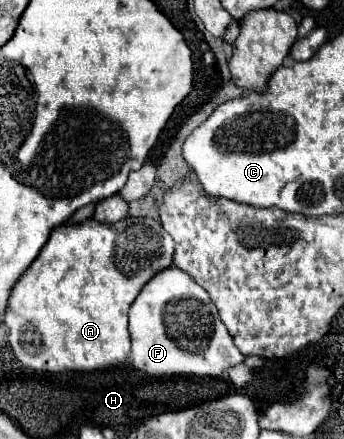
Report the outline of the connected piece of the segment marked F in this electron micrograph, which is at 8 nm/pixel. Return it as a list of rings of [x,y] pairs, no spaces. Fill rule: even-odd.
[[[176,266],[160,270],[144,284],[144,288],[140,290],[140,294],[129,308],[128,317],[132,344],[131,364],[136,370],[148,376],[174,376],[174,374],[224,376],[228,366],[244,362],[244,354],[234,346],[208,292]],[[180,312],[192,324],[192,330],[188,328],[186,322],[182,322],[182,326],[176,324],[176,320],[180,320],[176,318],[180,316]]]

